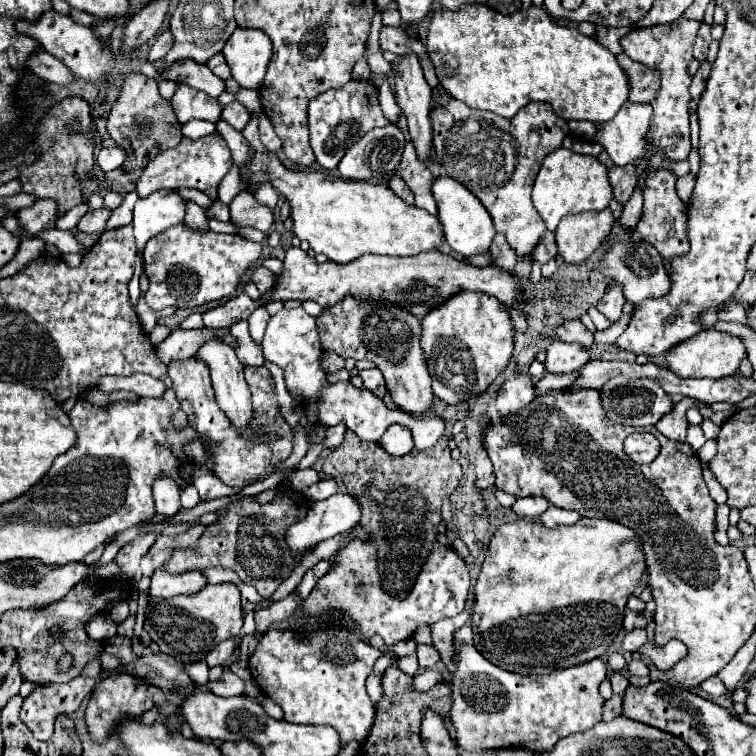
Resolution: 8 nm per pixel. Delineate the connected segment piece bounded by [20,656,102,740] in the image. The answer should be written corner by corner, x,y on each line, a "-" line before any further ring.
98,656
96,660
92,660
92,664
88,664
88,668
84,668
84,674
80,674
76,680
72,680
68,684
38,684
32,690
32,694
24,698
24,704
20,710
20,720
30,728
30,732
34,732
34,736
38,740
48,740
52,736
56,716
76,712
80,708
82,700
88,698
88,694
94,690
100,672
102,672
102,664
100,664
100,656

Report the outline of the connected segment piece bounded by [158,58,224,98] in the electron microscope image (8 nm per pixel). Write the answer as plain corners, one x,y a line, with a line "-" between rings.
190,58
180,60
176,66
172,64
172,68
166,68
164,72
158,72
158,74
164,80
182,82
196,90
202,90
212,98
218,98
224,92
224,80
214,76
206,64
194,64
194,60

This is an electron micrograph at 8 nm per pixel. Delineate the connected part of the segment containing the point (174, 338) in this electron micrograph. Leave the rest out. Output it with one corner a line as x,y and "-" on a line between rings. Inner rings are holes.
176,328
164,342
160,342
156,346
156,356
160,356
160,360
164,364
176,362
176,360
186,360
192,358
198,348
210,340
212,336
222,338
226,344
230,344
232,348
236,348
236,340
230,336
228,330
212,330
212,328
200,328
200,330
182,330

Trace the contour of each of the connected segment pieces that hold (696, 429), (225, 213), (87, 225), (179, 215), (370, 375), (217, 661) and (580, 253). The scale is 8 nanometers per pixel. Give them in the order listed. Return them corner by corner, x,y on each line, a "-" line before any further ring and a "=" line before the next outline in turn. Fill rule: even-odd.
688,426
688,438
686,438
686,442
688,442
688,444
692,446
692,450
696,450
696,452
704,446
706,438
704,438
700,426
=
216,198
212,202
212,206
206,208
206,218
216,218
216,220
222,220
222,222
230,222
230,208
=
102,206
100,210
90,210
80,222
78,222
78,230
84,234
102,234
106,230
106,222
110,218
110,210
106,206
=
176,190
154,192
148,198
140,198
134,208
134,236
138,244
138,260
136,272
142,272
142,250
146,242
164,232
170,226
184,222
186,200
=
374,368
374,370
362,370
362,372
360,372
360,378
364,380
364,386
366,386
374,396
384,398
384,396
388,394
386,384
384,384
384,376
382,376
382,372
380,372
378,368
=
224,640
220,642
212,652
208,652
206,656
206,664
212,666
224,666
226,660
234,654
234,640
=
610,208
600,212
582,212
576,216
566,216
556,228
556,244
560,256
568,264
580,264
602,244
610,234
614,216

